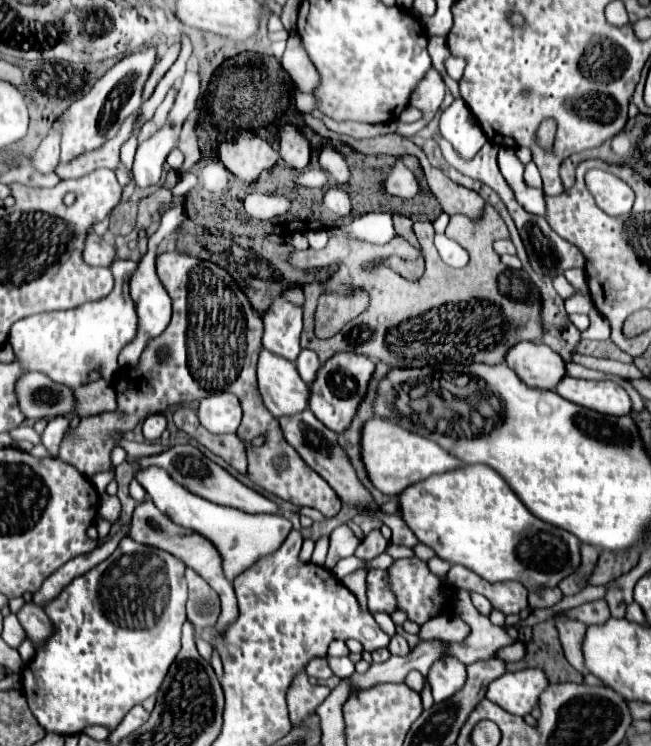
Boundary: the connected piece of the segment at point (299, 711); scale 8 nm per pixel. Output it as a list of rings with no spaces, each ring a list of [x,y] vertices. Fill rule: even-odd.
[[[300,672],[298,676],[294,676],[286,694],[292,724],[300,724],[306,716],[310,716],[310,712],[314,712],[330,692],[327,686],[310,684],[306,672]]]

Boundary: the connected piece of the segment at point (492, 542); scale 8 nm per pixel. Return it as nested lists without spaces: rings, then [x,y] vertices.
[[[470,464],[466,468],[458,468],[458,472],[430,476],[430,480],[422,480],[422,484],[412,484],[406,488],[406,492],[398,496],[398,506],[402,520],[414,532],[414,536],[422,544],[430,546],[438,558],[450,564],[466,566],[488,582],[516,580],[528,590],[540,590],[544,586],[556,586],[580,564],[580,540],[574,534],[546,524],[530,514],[520,498],[502,480],[502,476],[490,466]]]

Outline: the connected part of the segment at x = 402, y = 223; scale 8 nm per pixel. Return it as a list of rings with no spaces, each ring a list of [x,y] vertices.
[[[394,214],[392,220],[394,220],[394,230],[396,230],[402,238],[406,238],[410,244],[418,246],[416,236],[414,236],[414,232],[412,232],[412,220],[406,218],[406,216],[398,216],[398,214]]]

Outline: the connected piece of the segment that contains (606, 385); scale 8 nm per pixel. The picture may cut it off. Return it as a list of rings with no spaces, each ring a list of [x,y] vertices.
[[[564,376],[554,392],[578,406],[600,414],[626,416],[632,412],[632,400],[628,392],[612,380],[578,380]]]

